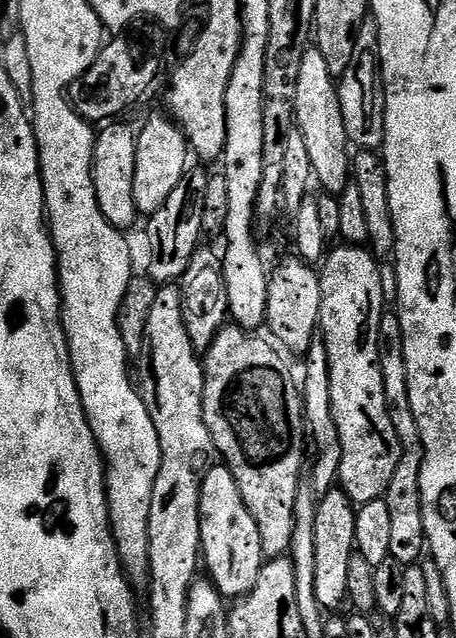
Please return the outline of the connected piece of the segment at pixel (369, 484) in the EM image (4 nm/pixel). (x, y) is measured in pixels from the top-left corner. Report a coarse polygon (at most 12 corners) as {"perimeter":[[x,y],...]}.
{"perimeter":[[339,244],[319,330],[337,482],[383,498],[403,449],[379,363],[380,263]]}

